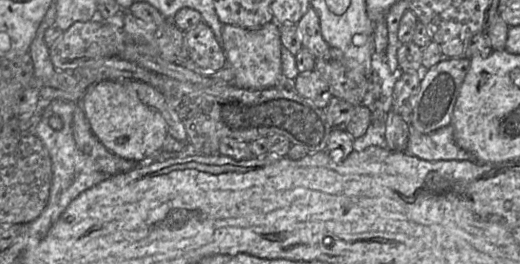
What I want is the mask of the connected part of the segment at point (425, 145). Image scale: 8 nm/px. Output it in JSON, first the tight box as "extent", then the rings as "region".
{"extent":[406,124,478,162],"region":[[[452,124],[428,134],[411,129],[406,152],[427,161],[470,160],[478,162],[472,153],[456,144]]]}

